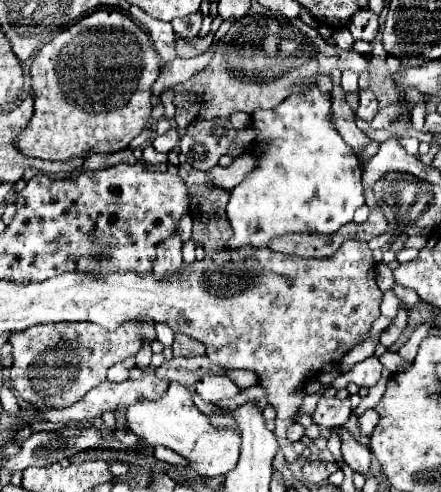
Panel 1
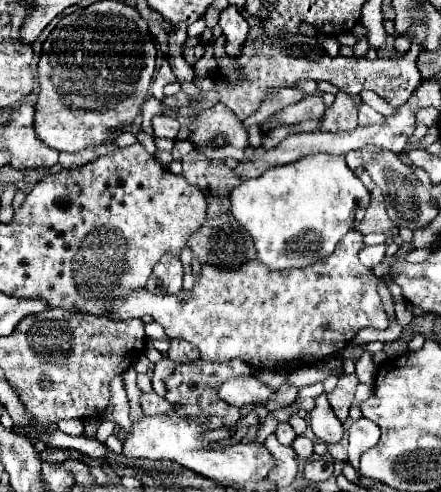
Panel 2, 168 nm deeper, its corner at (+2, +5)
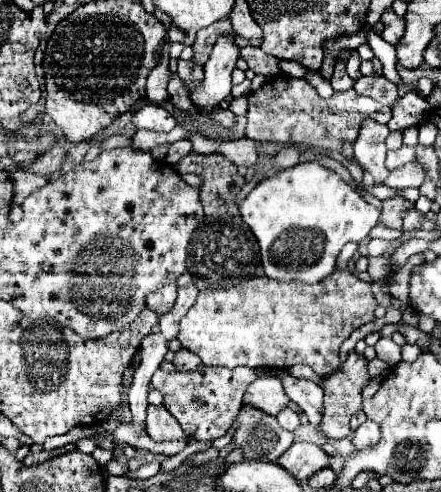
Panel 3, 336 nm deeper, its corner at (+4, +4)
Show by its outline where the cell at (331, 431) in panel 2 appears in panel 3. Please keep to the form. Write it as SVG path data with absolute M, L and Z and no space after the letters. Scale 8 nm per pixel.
M288 373L284 381L288 381L288 387L284 387L284 391L290 397L290 401L294 401L306 413L308 421L318 429L322 423L322 397L324 397L322 387L314 381L294 379Z

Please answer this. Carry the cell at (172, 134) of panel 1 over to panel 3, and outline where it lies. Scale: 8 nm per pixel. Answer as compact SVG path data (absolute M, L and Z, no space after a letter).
M152 103L142 105L132 121L138 129L150 129L150 131L170 131L176 125L176 119L166 107Z

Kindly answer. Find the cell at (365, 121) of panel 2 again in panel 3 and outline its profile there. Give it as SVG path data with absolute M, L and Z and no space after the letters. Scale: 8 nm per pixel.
M364 119L360 127L360 135L354 143L354 157L362 169L368 169L376 183L384 183L388 177L388 169L384 165L386 159L386 137L390 129L384 123L378 123L374 119Z

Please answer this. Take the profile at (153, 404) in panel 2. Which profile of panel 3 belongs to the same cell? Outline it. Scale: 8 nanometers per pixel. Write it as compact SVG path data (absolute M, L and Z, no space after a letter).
M150 405L150 407L148 407L146 429L148 429L148 435L150 435L154 441L186 439L182 427L176 423L176 419L174 419L162 405Z

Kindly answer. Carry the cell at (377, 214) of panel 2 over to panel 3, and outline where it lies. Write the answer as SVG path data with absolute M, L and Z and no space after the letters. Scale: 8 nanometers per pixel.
M392 197L382 201L380 209L380 223L390 229L402 229L402 211L408 209L408 201L402 197Z

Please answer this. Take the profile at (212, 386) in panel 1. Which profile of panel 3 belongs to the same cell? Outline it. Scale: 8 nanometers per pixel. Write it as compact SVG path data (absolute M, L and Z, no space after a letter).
M266 375L266 377L258 377L254 383L250 383L250 387L244 393L242 403L250 405L258 411L264 411L268 415L278 415L290 403L290 399L284 395L284 387L282 387L280 379Z

